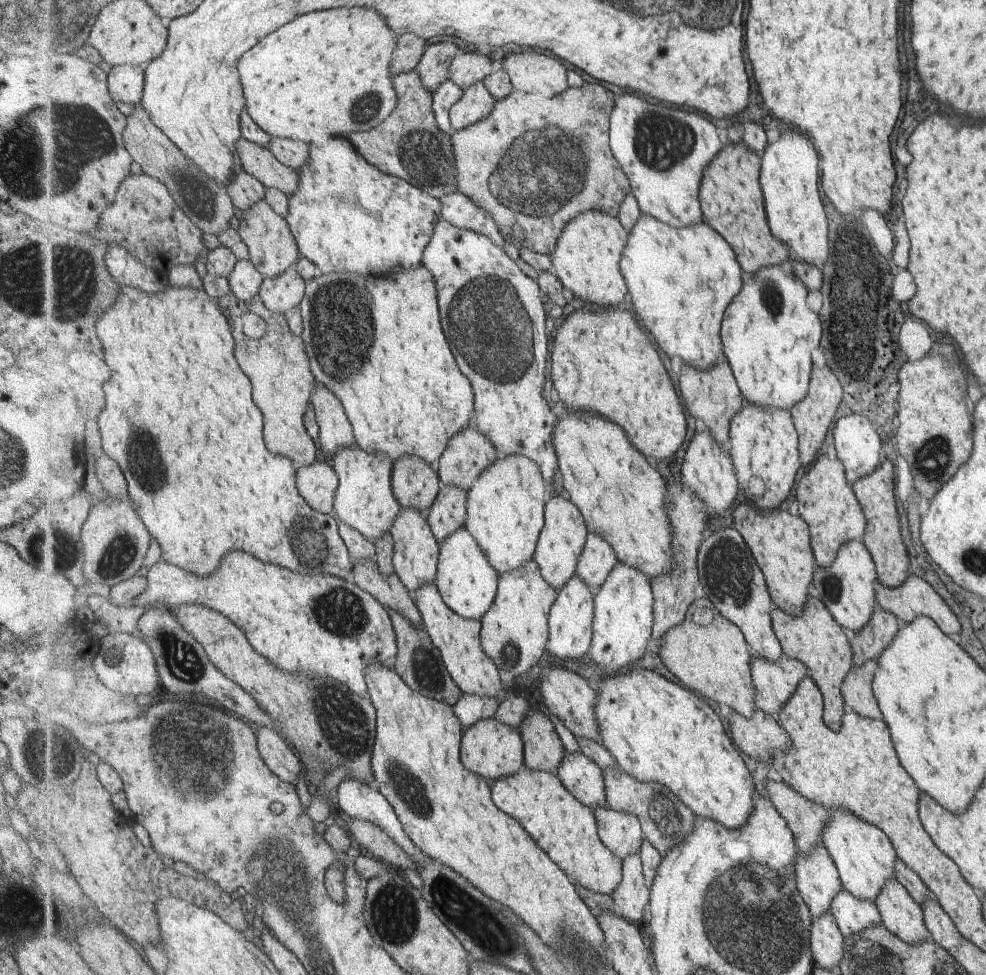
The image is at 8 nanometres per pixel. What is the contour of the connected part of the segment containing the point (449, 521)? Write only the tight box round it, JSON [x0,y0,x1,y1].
[426,486,468,544]

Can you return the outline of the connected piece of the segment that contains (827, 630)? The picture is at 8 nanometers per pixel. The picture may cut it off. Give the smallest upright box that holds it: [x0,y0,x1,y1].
[773,592,855,732]

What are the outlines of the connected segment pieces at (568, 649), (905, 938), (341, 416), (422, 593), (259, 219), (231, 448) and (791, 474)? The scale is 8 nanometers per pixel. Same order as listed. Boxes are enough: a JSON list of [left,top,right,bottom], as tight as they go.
[[547,575,595,661],[876,879,928,944],[311,382,355,461],[416,584,506,699],[238,200,301,278],[95,284,355,581],[730,403,802,510]]

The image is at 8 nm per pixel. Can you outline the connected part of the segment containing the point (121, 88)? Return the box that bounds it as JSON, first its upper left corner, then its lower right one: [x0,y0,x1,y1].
[108,65,145,105]

